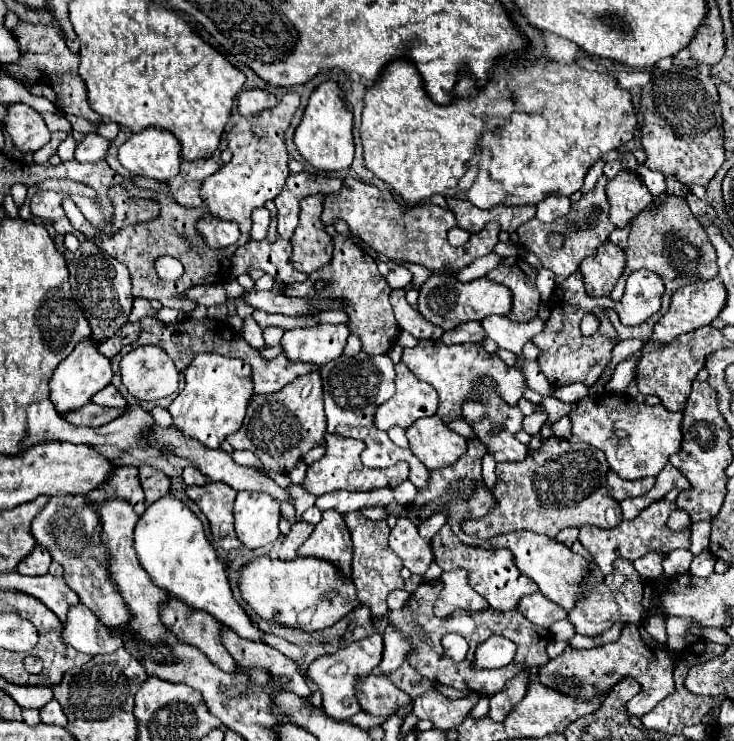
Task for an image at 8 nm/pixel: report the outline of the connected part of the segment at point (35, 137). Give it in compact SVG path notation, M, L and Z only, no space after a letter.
M14 103L8 107L8 117L4 125L14 139L14 145L22 153L38 151L50 139L50 131L42 115L24 103Z

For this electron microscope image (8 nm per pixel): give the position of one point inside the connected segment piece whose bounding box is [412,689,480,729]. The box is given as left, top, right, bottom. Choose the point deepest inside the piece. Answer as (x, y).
(443, 712)

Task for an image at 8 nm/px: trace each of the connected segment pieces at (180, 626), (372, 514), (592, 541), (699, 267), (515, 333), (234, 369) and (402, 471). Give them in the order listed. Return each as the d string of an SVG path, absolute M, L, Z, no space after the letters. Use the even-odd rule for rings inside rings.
M172 597L160 607L160 619L180 641L198 647L222 671L234 673L236 661L222 645L222 625L212 615L190 609L184 601Z
M376 505L376 507L364 507L364 511L360 511L360 513L364 513L372 521L386 521L390 517L388 509L380 507L380 505Z
M656 501L650 507L646 507L636 519L632 521L622 521L620 525L612 527L612 529L598 529L592 525L584 525L580 527L580 543L592 553L598 569L602 573L612 573L612 563L622 557L628 561L636 561L638 557L644 557L648 551L674 551L674 549L688 549L690 547L690 531L682 531L682 533L670 533L666 527L668 515L676 509L676 503L668 503L668 501Z
M664 195L664 205L652 209L644 209L632 223L632 233L630 233L630 239L628 239L628 247L624 249L626 253L626 267L620 275L620 281L616 283L614 291L612 291L612 301L620 299L622 293L624 293L624 285L626 285L626 279L632 271L636 269L652 269L654 273L658 273L666 285L666 293L664 293L664 299L662 299L662 307L658 311L658 315L654 315L652 319L648 319L646 323L642 325L627 327L620 323L619 318L616 321L610 321L613 327L616 329L621 340L630 338L642 339L646 341L652 333L652 327L654 323L668 311L668 303L670 303L670 297L676 289L680 289L682 285L688 285L688 283L696 283L696 281L708 281L712 277L718 275L718 265L716 265L716 249L712 247L706 231L702 229L700 221L692 215L688 203L682 199L682 197L676 197L676 195Z
M492 315L482 321L482 327L488 339L496 341L498 347L512 351L514 355L520 355L524 343L528 343L534 335L538 335L544 329L544 321L538 315L530 321L520 323L502 315Z
M202 353L196 355L184 375L186 387L172 401L168 413L172 415L180 431L192 435L206 447L216 449L228 435L236 433L244 423L248 401L254 395L252 367L242 359L230 359L218 353Z
M326 433L326 455L308 467L302 487L308 493L320 497L320 495L332 493L332 491L340 491L340 489L344 489L344 491L372 491L372 489L382 489L382 487L394 489L398 483L408 479L408 463L406 461L400 461L386 471L384 469L368 469L362 465L360 453L362 453L362 441Z

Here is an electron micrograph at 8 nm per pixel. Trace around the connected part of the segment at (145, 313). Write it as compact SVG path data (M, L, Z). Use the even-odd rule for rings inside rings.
M134 299L134 305L132 305L132 315L128 317L128 323L132 321L140 321L142 317L156 317L156 311L152 309L150 301L148 299Z

